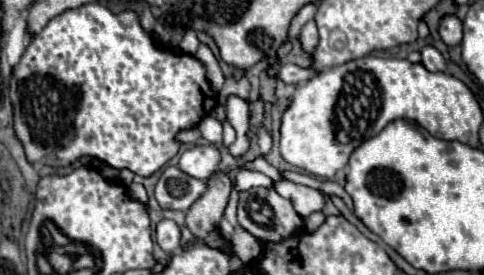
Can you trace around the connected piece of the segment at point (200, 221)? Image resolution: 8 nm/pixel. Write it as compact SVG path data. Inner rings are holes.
M217 178L215 182L207 180L207 190L187 210L187 218L185 218L187 228L193 232L195 238L215 248L223 248L223 240L215 232L215 226L221 222L223 208L229 200L231 188L233 184L227 178L225 180Z

